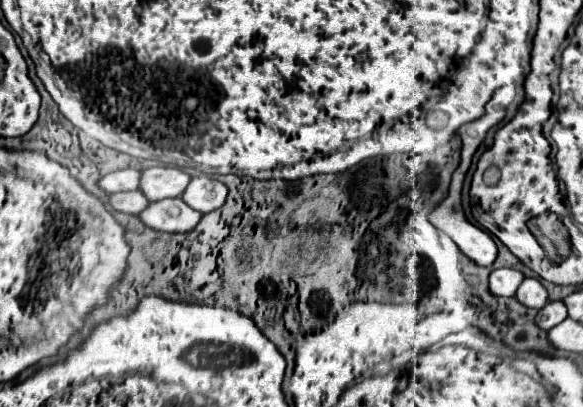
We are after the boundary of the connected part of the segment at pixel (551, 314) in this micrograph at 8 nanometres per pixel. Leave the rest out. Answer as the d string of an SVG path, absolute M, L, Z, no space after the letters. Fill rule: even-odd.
M561 300L547 302L539 312L537 312L537 326L543 330L551 330L557 322L567 318L567 306Z

